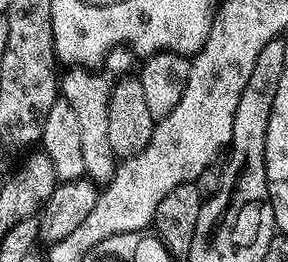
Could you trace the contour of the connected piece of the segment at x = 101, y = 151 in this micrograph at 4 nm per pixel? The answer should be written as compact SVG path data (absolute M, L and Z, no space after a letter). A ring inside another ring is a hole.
M123 48L114 49L107 56L106 68L103 71L72 67L65 72L68 74L65 77L63 74L58 81L59 96L66 103L70 103L82 131L84 176L98 187L108 185L110 179L114 179L118 164L114 147L110 147L110 95L116 82L129 72L127 56L129 57L129 54ZM104 71L105 73L100 73Z

